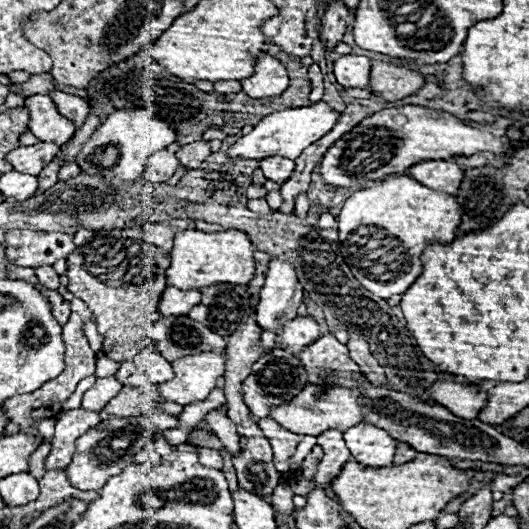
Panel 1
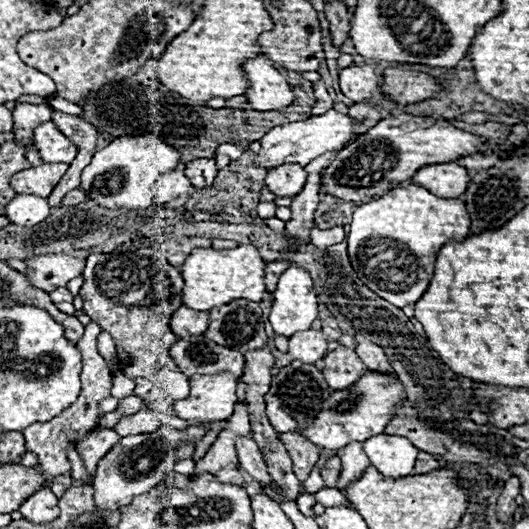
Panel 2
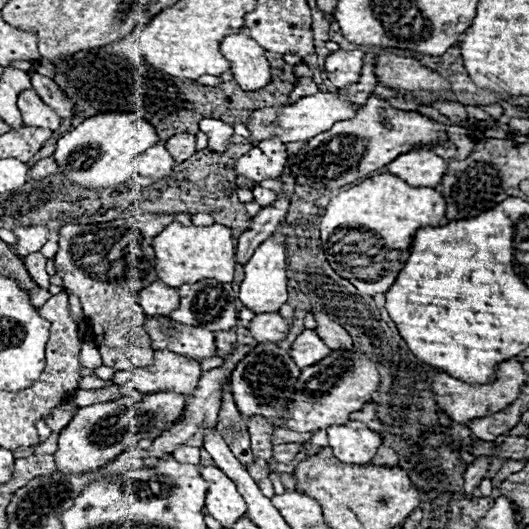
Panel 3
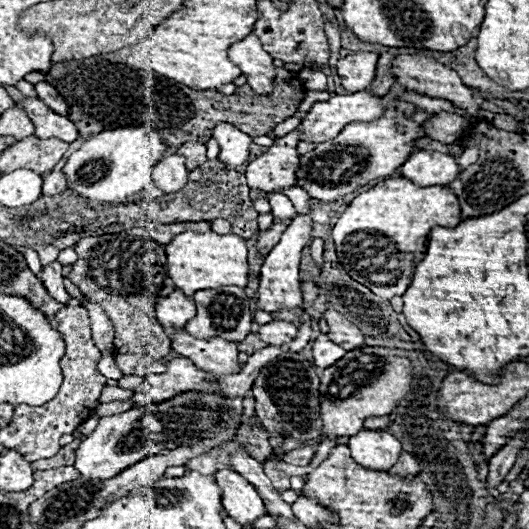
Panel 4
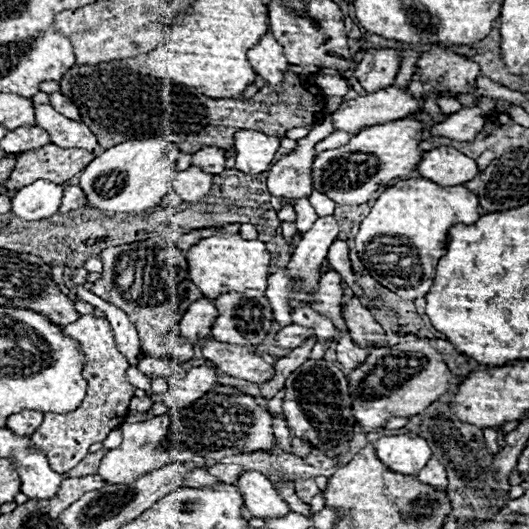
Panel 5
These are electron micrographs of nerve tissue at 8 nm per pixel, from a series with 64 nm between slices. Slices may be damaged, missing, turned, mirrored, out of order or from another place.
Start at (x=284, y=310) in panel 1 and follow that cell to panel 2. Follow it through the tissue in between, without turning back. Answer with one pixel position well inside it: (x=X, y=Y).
(x=295, y=309)

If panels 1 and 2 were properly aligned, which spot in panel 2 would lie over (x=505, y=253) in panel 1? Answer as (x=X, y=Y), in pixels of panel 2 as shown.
(x=517, y=257)

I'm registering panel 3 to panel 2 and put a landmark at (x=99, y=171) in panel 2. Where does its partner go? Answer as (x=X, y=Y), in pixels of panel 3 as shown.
(x=79, y=140)

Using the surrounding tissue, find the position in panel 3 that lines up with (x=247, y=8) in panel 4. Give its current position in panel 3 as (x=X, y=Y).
(x=238, y=1)

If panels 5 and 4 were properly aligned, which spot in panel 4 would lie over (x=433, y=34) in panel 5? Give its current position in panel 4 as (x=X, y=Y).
(x=416, y=34)

